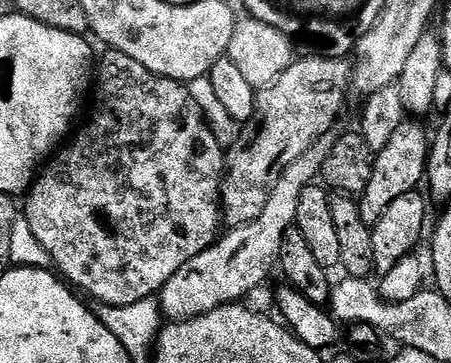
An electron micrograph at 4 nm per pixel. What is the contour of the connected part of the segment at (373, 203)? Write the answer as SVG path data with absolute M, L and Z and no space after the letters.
M405 121L399 125L394 130L393 137L390 138L385 149L381 149L376 154L373 177L369 177L369 186L366 187L365 193L358 196L357 199L361 221L365 221L365 225L374 227L377 221L381 221L381 213L385 213L385 209L389 209L392 201L397 201L397 197L401 197L401 193L416 190L424 182L427 173L429 131L426 131L419 123L422 122Z

